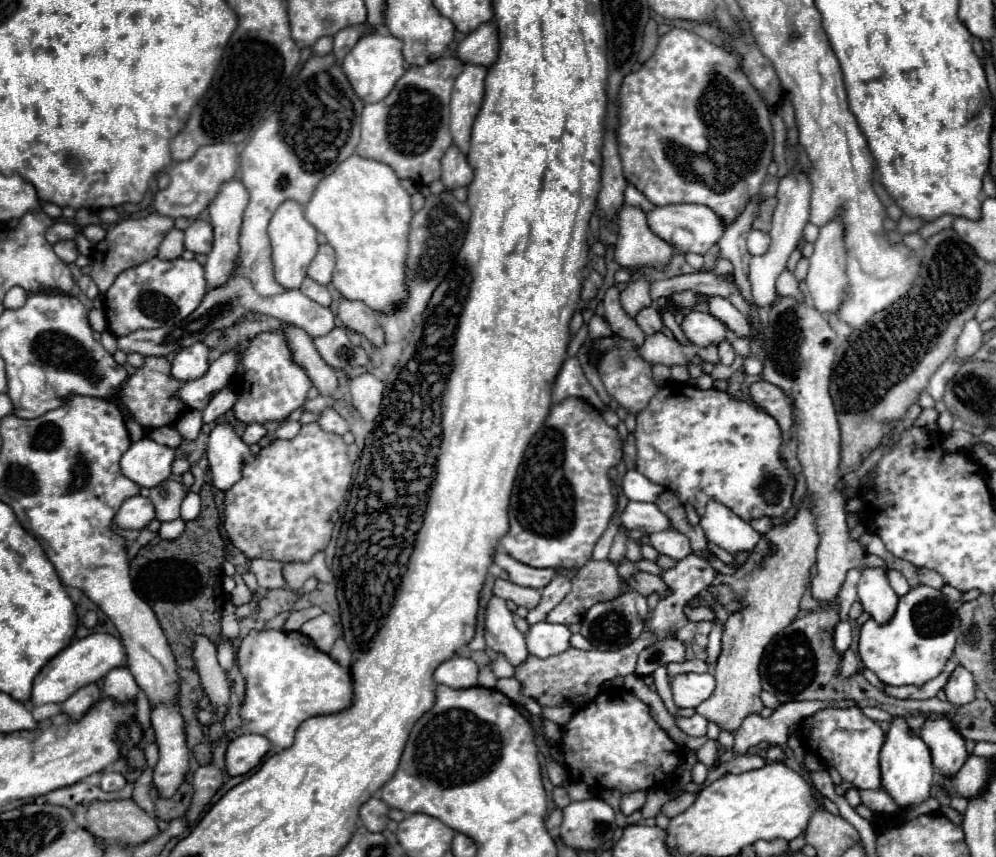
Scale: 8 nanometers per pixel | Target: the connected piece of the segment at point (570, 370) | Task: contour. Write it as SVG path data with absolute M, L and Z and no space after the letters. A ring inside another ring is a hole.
M568 358L564 362L562 370L558 372L556 382L554 382L554 390L552 390L552 402L560 404L562 400L566 400L570 396L576 396L576 398L590 402L600 412L604 410L602 400L598 398L594 388L588 384L588 380L580 368L580 362L576 358Z

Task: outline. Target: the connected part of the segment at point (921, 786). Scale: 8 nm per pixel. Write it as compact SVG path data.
M894 718L886 734L886 742L880 752L880 778L882 778L882 790L886 790L892 796L894 804L900 808L914 808L930 796L934 780L930 748L922 742L918 734L910 734L910 726L906 724L904 718Z

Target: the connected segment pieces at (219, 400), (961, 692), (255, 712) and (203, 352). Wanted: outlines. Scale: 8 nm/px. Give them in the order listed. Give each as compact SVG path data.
M229 386L222 388L222 390L210 400L210 404L206 406L206 410L202 412L202 420L204 420L206 424L214 422L218 416L226 414L226 412L234 406L236 398L238 398L238 392L233 388L229 388Z
M956 666L950 674L950 680L944 686L944 692L954 706L968 704L976 696L976 684L972 674L964 666Z
M250 630L236 652L238 670L246 680L240 718L246 732L266 736L272 746L284 750L294 742L296 728L310 716L334 714L352 704L352 676L348 668L318 652L308 636L282 630Z
M202 342L182 348L172 360L172 376L178 382L196 380L208 370L208 360L210 360L210 350Z

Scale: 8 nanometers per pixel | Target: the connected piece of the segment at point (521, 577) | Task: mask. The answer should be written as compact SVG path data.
M496 552L494 556L494 562L504 568L510 576L510 580L518 586L528 586L528 588L544 588L554 576L556 576L556 570L554 568L532 568L532 566L526 566L518 560L514 560L512 556L504 554L504 552Z

